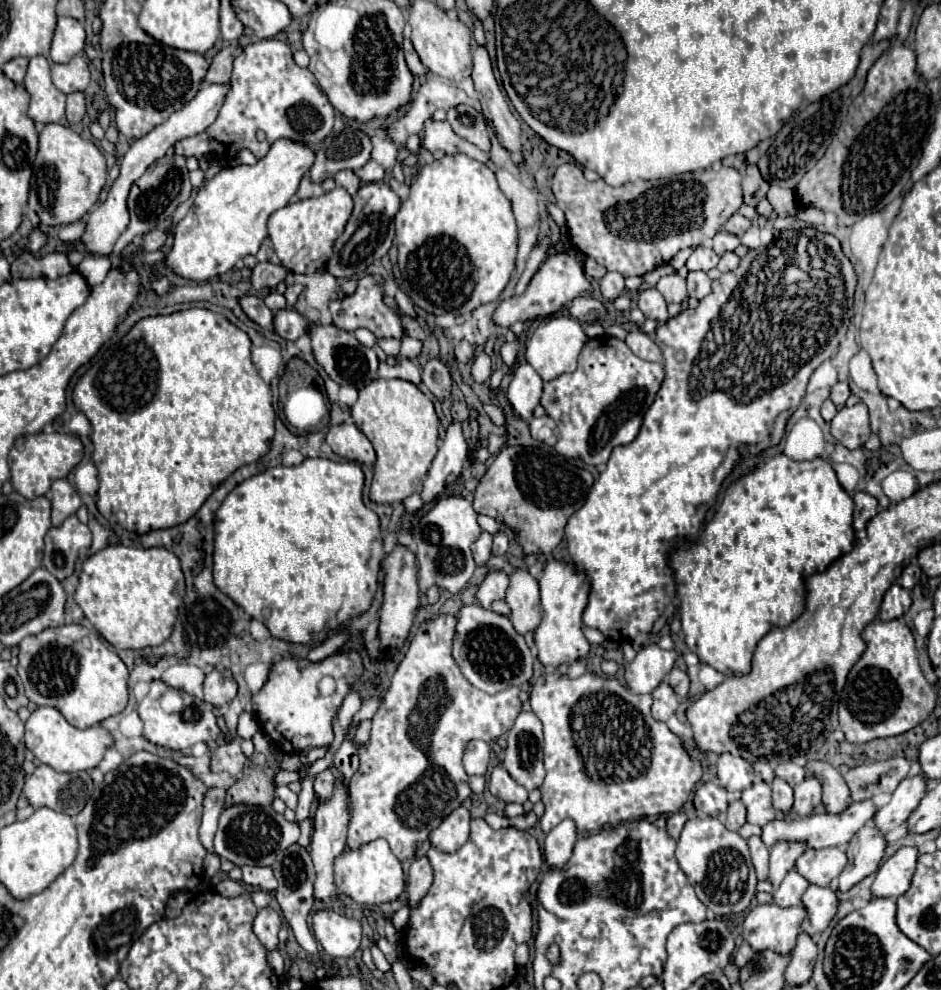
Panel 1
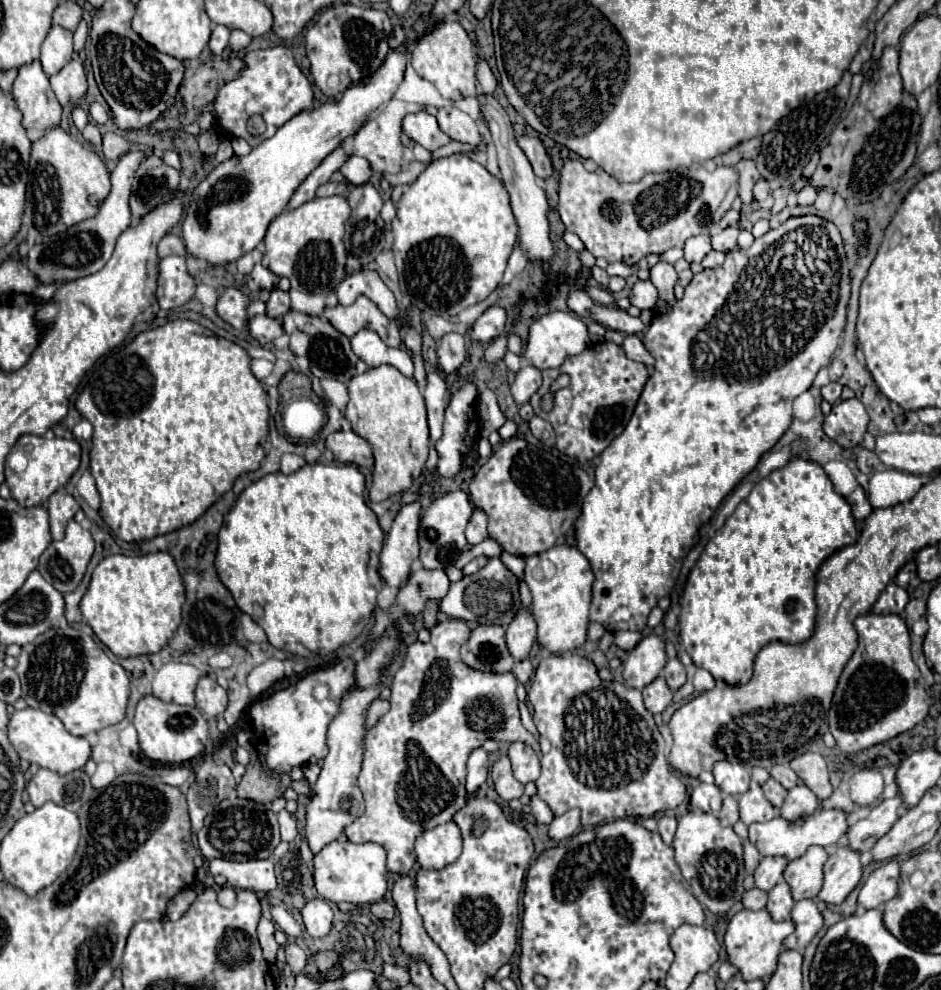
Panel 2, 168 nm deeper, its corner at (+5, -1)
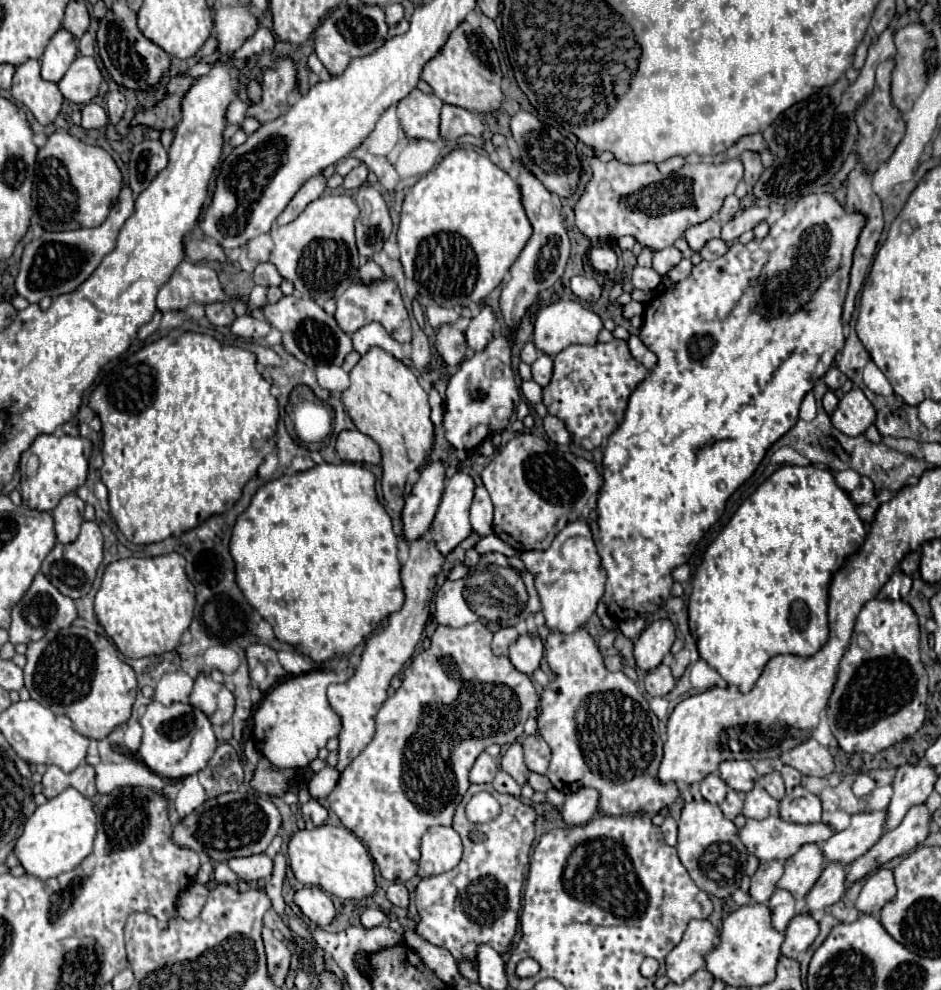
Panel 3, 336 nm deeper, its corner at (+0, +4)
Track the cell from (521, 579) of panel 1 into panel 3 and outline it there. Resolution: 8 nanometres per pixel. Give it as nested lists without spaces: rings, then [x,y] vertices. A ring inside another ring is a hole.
[[[521,635],[517,643],[509,647],[509,659],[513,667],[529,677],[539,669],[541,657],[543,657],[543,643],[539,637],[533,639],[529,635]]]

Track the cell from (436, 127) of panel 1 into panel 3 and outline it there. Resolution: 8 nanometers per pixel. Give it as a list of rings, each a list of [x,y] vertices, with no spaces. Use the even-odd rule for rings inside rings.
[[[411,91],[397,105],[397,117],[409,139],[439,139],[439,113],[443,101],[433,93]]]

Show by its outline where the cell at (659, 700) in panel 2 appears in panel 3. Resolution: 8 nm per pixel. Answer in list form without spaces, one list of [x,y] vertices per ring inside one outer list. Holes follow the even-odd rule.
[[[665,663],[651,669],[645,677],[645,689],[649,695],[655,695],[655,697],[665,697],[675,685],[677,685],[677,681],[673,679],[671,669]]]

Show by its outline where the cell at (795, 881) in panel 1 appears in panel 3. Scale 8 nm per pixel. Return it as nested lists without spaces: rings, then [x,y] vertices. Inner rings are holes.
[[[777,889],[773,893],[773,897],[769,899],[769,909],[771,909],[771,917],[773,917],[773,929],[781,931],[781,933],[787,929],[793,915],[797,915],[793,895],[783,889]]]

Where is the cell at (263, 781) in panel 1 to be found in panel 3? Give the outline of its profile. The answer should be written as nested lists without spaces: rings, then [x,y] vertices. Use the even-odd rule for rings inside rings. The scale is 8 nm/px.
[[[261,757],[251,785],[259,795],[281,797],[289,789],[289,779],[293,775],[295,775],[295,769],[277,769],[269,763],[269,759]]]

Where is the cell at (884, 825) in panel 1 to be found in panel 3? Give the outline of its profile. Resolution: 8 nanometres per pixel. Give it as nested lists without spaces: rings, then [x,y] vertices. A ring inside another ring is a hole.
[[[885,811],[853,815],[851,825],[845,831],[835,833],[825,843],[821,843],[825,861],[843,865],[853,863],[881,839],[883,823],[885,823]]]

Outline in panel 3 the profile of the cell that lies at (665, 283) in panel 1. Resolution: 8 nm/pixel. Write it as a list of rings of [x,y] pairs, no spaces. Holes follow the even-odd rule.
[[[665,247],[665,249],[661,249],[661,251],[653,251],[653,269],[655,269],[661,277],[665,277],[665,273],[667,273],[671,267],[675,267],[681,259],[683,259],[683,255],[681,255],[681,251],[679,251],[677,247]]]

